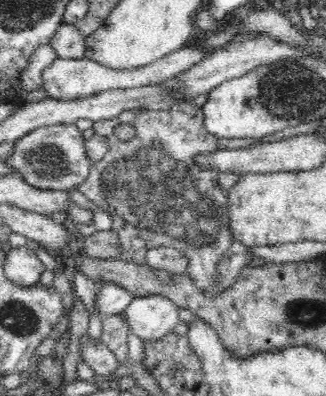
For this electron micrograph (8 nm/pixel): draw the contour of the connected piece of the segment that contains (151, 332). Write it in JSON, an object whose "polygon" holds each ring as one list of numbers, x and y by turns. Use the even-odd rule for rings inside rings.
{"polygon":[[160,294,134,298,129,302,125,313,130,331,143,341,163,337,180,320,179,306]]}

